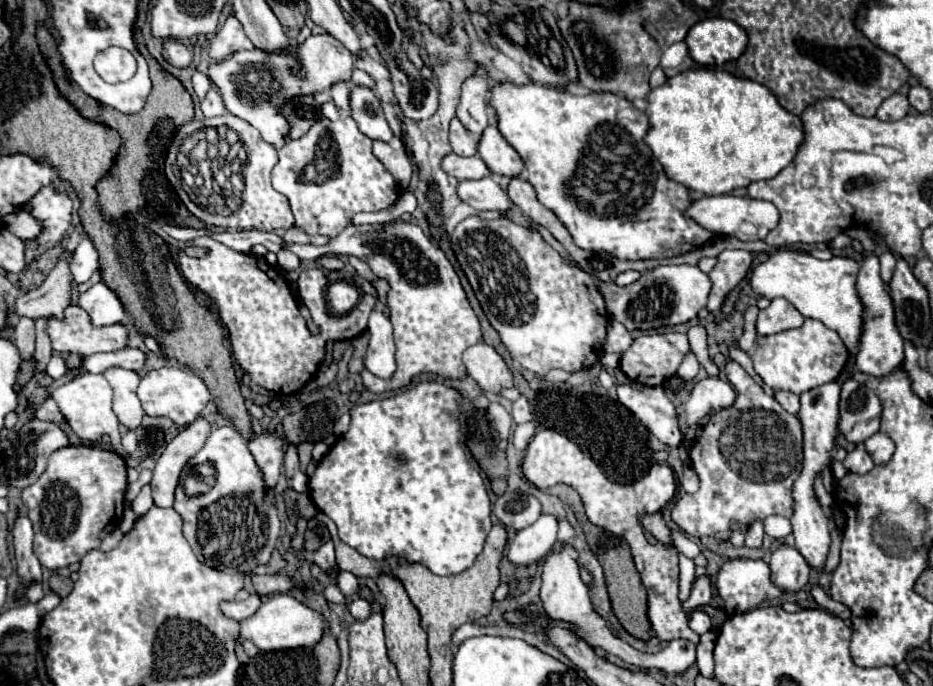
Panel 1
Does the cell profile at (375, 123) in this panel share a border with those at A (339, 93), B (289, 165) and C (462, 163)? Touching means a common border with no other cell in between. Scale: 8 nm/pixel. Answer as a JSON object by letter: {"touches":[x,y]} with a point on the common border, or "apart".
{"A":{"touches":[349,102]},"B":{"touches":[359,128]},"C":"apart"}

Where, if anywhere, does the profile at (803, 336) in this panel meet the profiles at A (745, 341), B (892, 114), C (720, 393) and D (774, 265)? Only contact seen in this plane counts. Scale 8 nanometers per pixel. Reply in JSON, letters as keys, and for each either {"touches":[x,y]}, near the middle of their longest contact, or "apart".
{"A":{"touches":[755,344]},"B":"apart","C":"apart","D":{"touches":[831,330]}}

